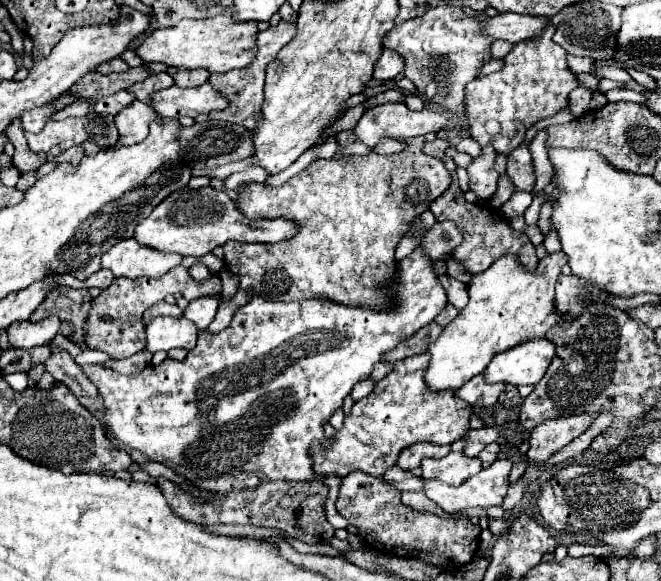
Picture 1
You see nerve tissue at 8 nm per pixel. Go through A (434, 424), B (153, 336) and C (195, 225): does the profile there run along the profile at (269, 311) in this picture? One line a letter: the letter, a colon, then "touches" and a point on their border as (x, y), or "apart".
A: touches (319, 473)
B: touches (196, 340)
C: apart

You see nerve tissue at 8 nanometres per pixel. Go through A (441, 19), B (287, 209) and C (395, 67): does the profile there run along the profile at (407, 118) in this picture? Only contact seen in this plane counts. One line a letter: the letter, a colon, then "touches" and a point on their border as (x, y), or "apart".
A: touches (440, 106)
B: touches (413, 137)
C: apart

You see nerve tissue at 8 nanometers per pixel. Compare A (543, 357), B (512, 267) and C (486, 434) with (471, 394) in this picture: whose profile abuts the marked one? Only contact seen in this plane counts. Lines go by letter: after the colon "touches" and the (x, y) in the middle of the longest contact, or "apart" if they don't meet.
A: touches (492, 382)
B: touches (468, 380)
C: apart

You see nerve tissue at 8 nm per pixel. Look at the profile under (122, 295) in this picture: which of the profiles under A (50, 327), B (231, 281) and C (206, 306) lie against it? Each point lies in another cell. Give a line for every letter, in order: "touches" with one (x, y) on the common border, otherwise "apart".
A: apart
B: touches (221, 282)
C: touches (204, 296)

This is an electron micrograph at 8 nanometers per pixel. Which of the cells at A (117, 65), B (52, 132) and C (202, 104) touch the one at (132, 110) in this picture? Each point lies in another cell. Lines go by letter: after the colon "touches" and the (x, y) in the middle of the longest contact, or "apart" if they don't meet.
A: apart
B: touches (117, 130)
C: touches (155, 111)

